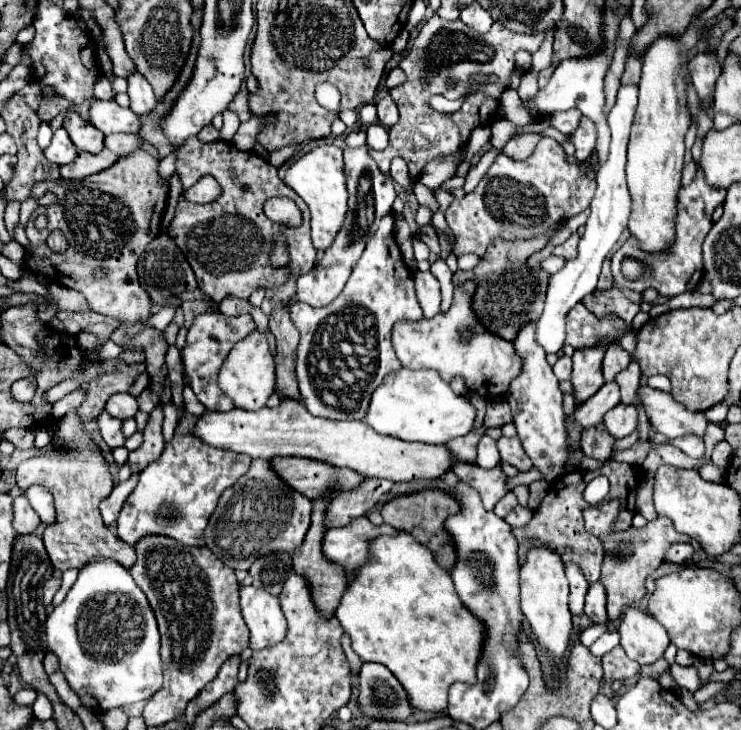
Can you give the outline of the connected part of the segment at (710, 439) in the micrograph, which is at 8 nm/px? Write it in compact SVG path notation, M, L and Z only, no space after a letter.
M713 424L713 426L709 426L709 430L707 430L707 434L705 434L705 458L711 458L711 452L713 452L713 448L715 448L715 444L717 442L721 442L721 440L725 440L725 430L721 428L721 426L717 426L717 424Z

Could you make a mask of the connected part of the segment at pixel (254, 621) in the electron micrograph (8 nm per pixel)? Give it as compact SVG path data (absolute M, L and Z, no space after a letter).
M241 586L239 596L243 618L251 630L249 648L261 650L283 642L287 636L287 620L279 598L255 586Z

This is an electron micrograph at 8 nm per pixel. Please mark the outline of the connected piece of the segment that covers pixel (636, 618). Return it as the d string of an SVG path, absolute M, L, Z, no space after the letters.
M635 608L625 610L619 626L619 636L627 656L639 664L657 662L669 646L667 630L655 622L655 618Z

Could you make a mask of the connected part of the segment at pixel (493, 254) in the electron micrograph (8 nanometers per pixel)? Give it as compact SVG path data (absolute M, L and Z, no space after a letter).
M561 222L557 226L553 226L553 230L547 230L545 234L539 234L529 240L495 238L489 244L485 256L479 260L479 264L473 270L457 270L455 272L455 276L453 276L455 286L463 286L469 280L473 280L477 284L473 300L471 300L471 308L473 308L477 320L491 334L513 342L519 334L517 330L521 330L529 322L539 320L539 316L543 312L543 304L545 304L549 274L541 266L531 270L527 266L527 260L535 252L541 252L551 242L551 238L559 230L559 226L561 226Z

